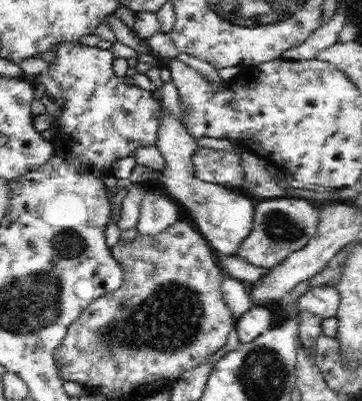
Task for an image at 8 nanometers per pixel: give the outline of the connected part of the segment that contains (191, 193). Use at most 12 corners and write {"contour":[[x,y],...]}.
{"contour":[[168,115],[157,148],[164,192],[224,256],[254,229],[248,194],[198,179],[198,138]]}

